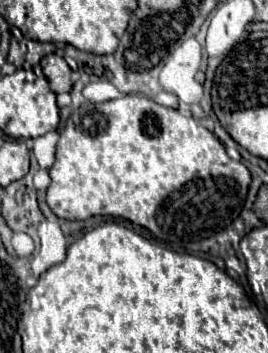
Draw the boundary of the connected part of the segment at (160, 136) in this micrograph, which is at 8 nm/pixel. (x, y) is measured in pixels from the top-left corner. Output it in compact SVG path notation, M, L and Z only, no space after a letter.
M123 95L119 99L113 101L105 101L105 103L85 103L79 109L75 109L71 113L71 117L67 119L61 137L57 141L57 159L53 163L53 167L49 169L51 175L51 185L47 189L47 205L51 207L51 211L61 217L61 219L73 219L73 221L81 221L81 219L89 219L93 215L113 215L113 217L123 217L129 219L145 229L149 229L155 237L159 237L161 241L167 243L191 243L191 241L201 241L207 239L223 229L227 229L241 213L243 205L245 205L245 197L251 185L251 173L249 169L241 163L241 161L233 161L227 151L225 145L209 131L205 129L197 119L193 119L191 115L185 117L181 115L177 109L167 109L163 105L157 105L155 101L141 97L141 95Z

